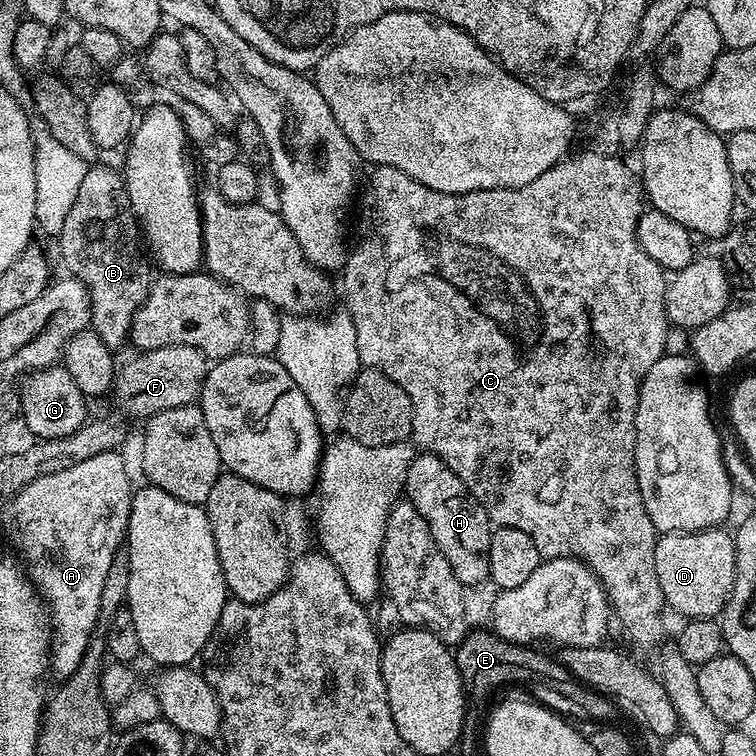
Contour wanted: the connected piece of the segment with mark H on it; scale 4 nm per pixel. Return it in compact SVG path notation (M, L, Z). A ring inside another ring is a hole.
M421 451L413 455L408 473L404 479L406 499L412 503L414 510L426 518L438 550L446 554L454 578L465 586L489 583L490 574L490 538L493 525L484 513L484 507L468 493L468 487L450 470L450 466L432 452Z

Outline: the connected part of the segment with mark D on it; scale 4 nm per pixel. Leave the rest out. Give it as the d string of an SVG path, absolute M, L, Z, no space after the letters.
M723 527L706 528L702 532L665 532L659 537L654 546L654 570L658 570L658 586L662 586L665 605L676 612L681 612L684 618L716 618L724 611L724 605L728 603L728 595L732 593L734 578L736 577L736 541L733 533L723 532Z

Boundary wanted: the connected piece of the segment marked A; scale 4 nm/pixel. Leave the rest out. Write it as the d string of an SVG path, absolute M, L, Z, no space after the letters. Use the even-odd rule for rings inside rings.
M116 450L96 454L86 458L86 462L78 462L78 466L70 466L70 470L46 474L30 482L30 486L23 488L10 500L12 509L4 520L8 536L24 555L22 564L26 575L50 613L50 672L53 677L67 678L78 670L84 656L88 655L90 642L97 635L96 623L102 620L100 607L106 573L110 571L114 554L125 543L128 519L132 513L134 483L124 469L120 454Z

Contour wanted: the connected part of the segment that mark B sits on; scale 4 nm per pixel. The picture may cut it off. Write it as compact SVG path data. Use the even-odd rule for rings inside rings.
M91 165L58 237L67 273L84 284L92 303L91 331L111 350L130 340L136 312L154 283L153 265L142 247L140 224L126 195L123 175L108 166Z

